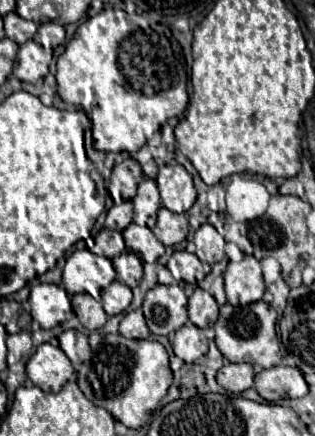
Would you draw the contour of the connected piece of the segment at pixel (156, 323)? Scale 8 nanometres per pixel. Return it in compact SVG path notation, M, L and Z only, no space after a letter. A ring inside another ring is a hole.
M157 284L143 300L143 314L153 334L169 336L187 322L187 296L177 284Z

